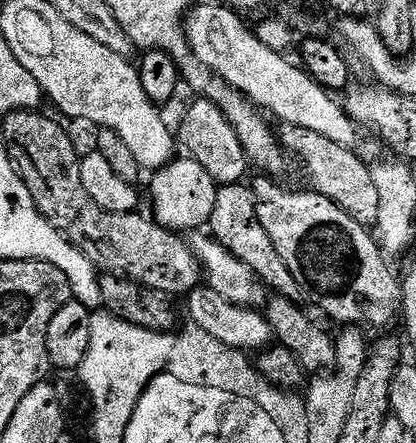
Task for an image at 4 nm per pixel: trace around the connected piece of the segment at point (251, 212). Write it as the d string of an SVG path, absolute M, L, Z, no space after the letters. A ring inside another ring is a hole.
M249 185L223 186L219 189L216 206L212 208L208 230L225 250L232 252L232 256L236 256L236 260L240 260L247 268L254 271L254 277L262 283L263 287L270 288L271 286L274 289L271 291L275 295L293 302L303 301L304 295L298 287L298 282L284 264L284 260L280 260L280 252L276 252L268 232L264 232L264 224L260 224L256 216L254 192Z

